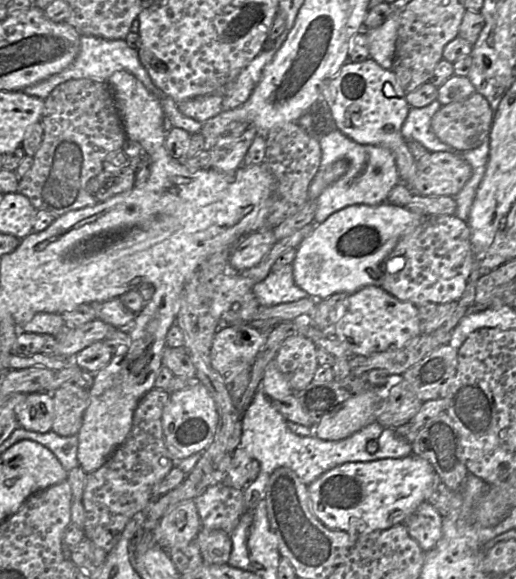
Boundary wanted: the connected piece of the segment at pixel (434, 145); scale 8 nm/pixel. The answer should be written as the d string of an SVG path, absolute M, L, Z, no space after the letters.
M437 100L422 108L410 107L401 128L405 141L415 140L429 152L456 152L451 146L440 141L431 129L431 119L440 107Z

